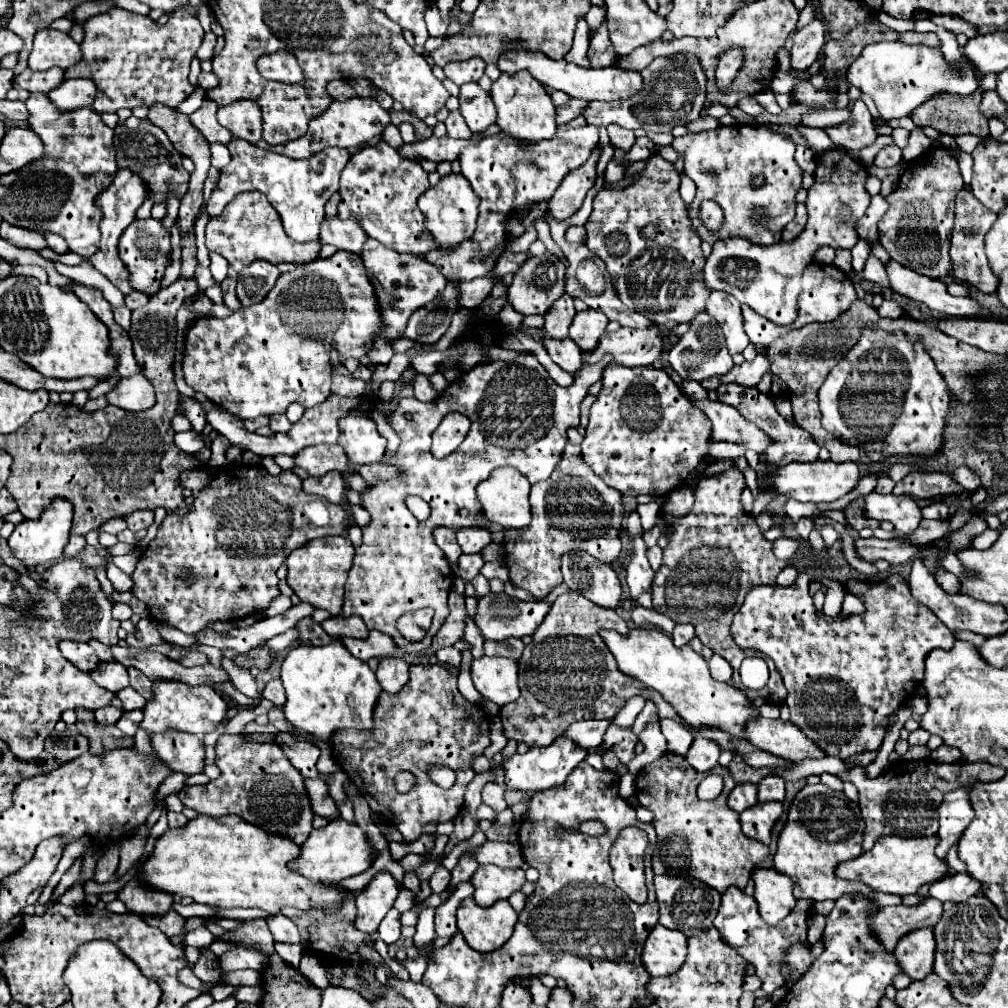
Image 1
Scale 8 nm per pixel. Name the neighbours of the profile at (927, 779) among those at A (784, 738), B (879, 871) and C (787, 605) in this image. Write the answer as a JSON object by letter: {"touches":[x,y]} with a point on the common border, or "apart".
{"A":{"touches":[810,758]},"B":{"touches":[898,836]},"C":{"touches":[835,757]}}

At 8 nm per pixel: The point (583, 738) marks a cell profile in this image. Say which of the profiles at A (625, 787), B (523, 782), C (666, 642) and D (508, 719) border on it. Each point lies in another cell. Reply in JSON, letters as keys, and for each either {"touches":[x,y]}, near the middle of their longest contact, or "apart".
{"A":"apart","B":{"touches":[575,742]},"C":"apart","D":{"touches":[583,720]}}

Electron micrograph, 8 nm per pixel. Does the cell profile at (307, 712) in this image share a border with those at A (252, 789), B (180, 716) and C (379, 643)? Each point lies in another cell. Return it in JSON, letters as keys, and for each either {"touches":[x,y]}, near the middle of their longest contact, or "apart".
{"A":"apart","B":"apart","C":{"touches":[350,651]}}

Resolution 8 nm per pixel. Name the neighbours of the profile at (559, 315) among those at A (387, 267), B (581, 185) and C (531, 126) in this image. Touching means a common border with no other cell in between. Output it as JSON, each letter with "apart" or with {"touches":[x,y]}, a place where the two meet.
{"A":"apart","B":"apart","C":"apart"}

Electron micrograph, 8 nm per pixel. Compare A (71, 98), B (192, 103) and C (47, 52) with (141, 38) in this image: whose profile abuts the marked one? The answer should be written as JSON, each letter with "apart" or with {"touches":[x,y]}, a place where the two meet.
{"A":{"touches":[91,81]},"B":{"touches":[186,97]},"C":{"touches":[79,60]}}

